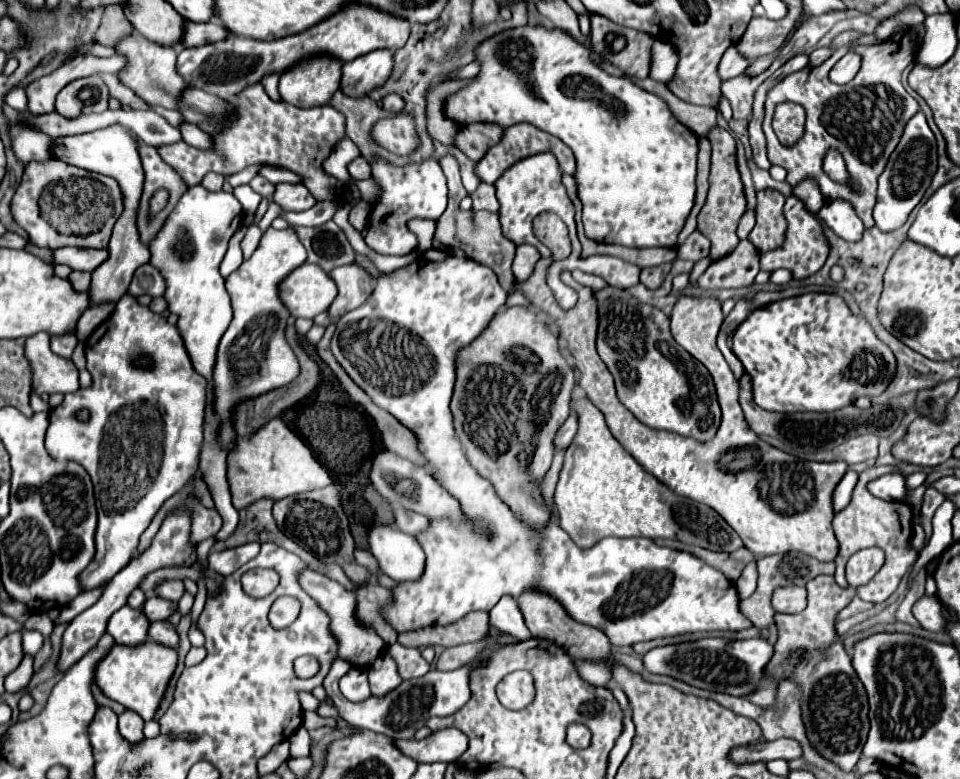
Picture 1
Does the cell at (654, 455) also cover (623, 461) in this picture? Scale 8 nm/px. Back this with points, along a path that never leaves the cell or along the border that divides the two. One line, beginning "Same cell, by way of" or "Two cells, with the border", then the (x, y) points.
Two cells, with the border (607, 426), (610, 428), (611, 434), (622, 444), (622, 447), (648, 473), (651, 473), (658, 481), (663, 483), (663, 486), (667, 486), (671, 491)

